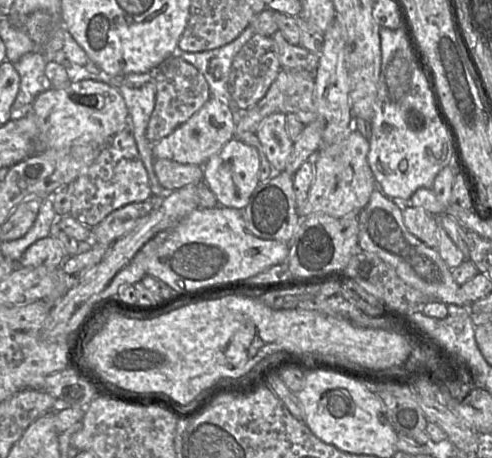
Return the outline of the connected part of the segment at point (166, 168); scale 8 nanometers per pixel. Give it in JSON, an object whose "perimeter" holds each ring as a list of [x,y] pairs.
{"perimeter":[[[158,159],[154,161],[153,168],[159,184],[167,191],[203,181],[203,166]]]}

